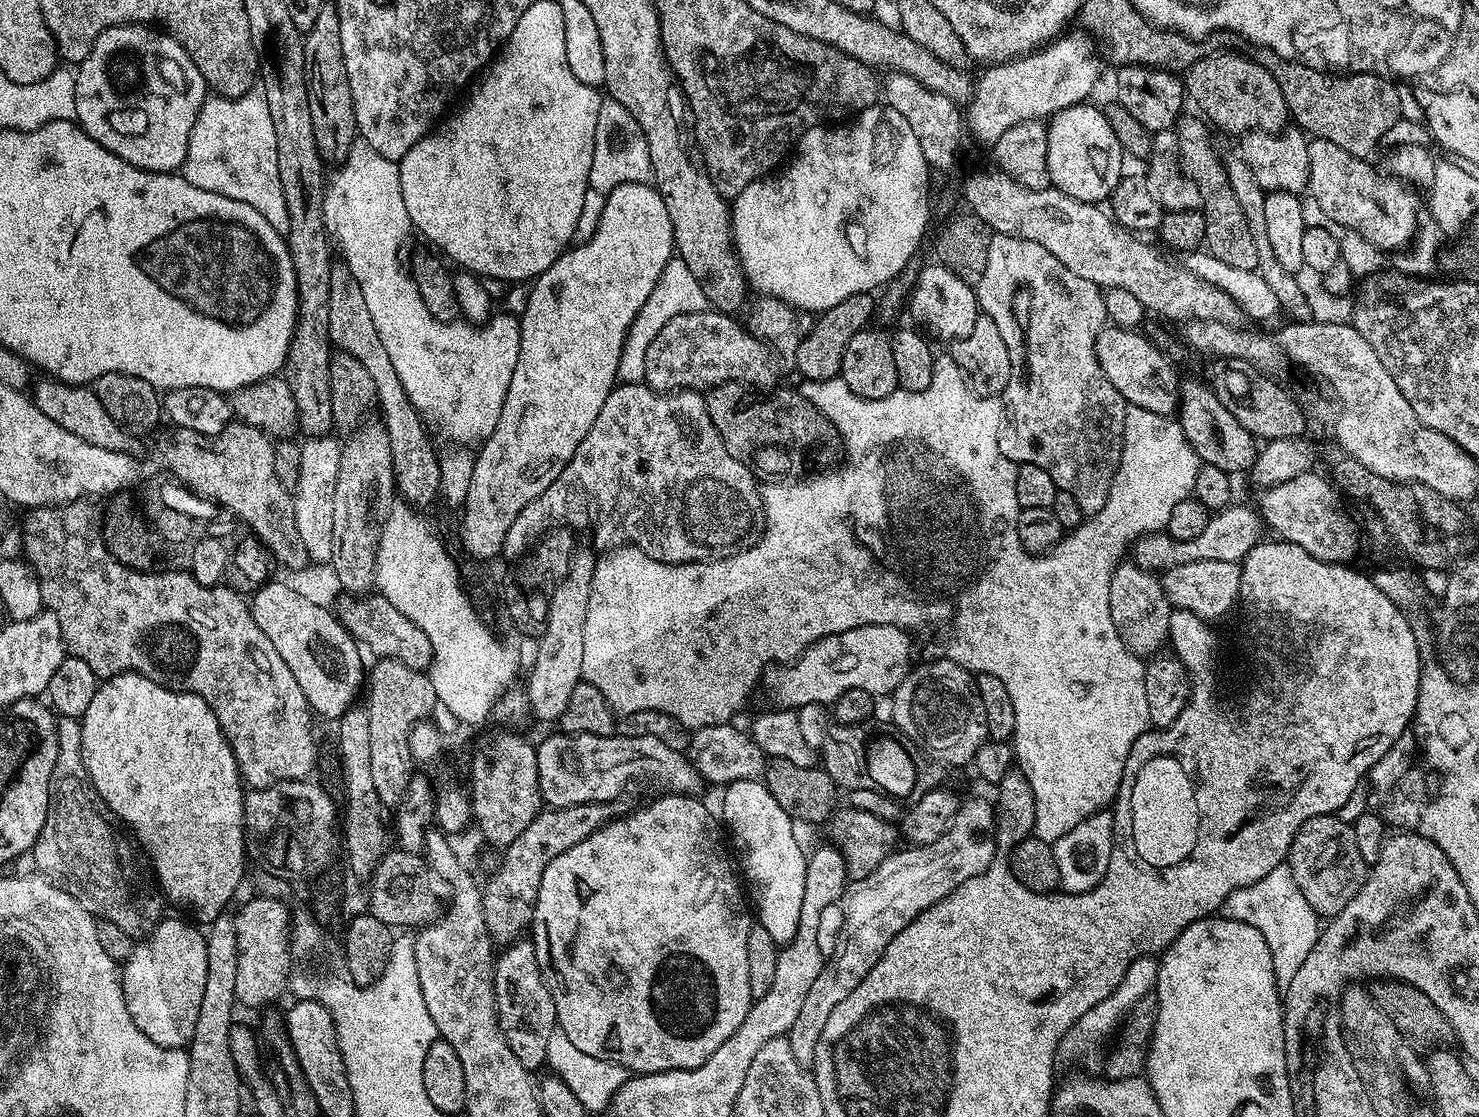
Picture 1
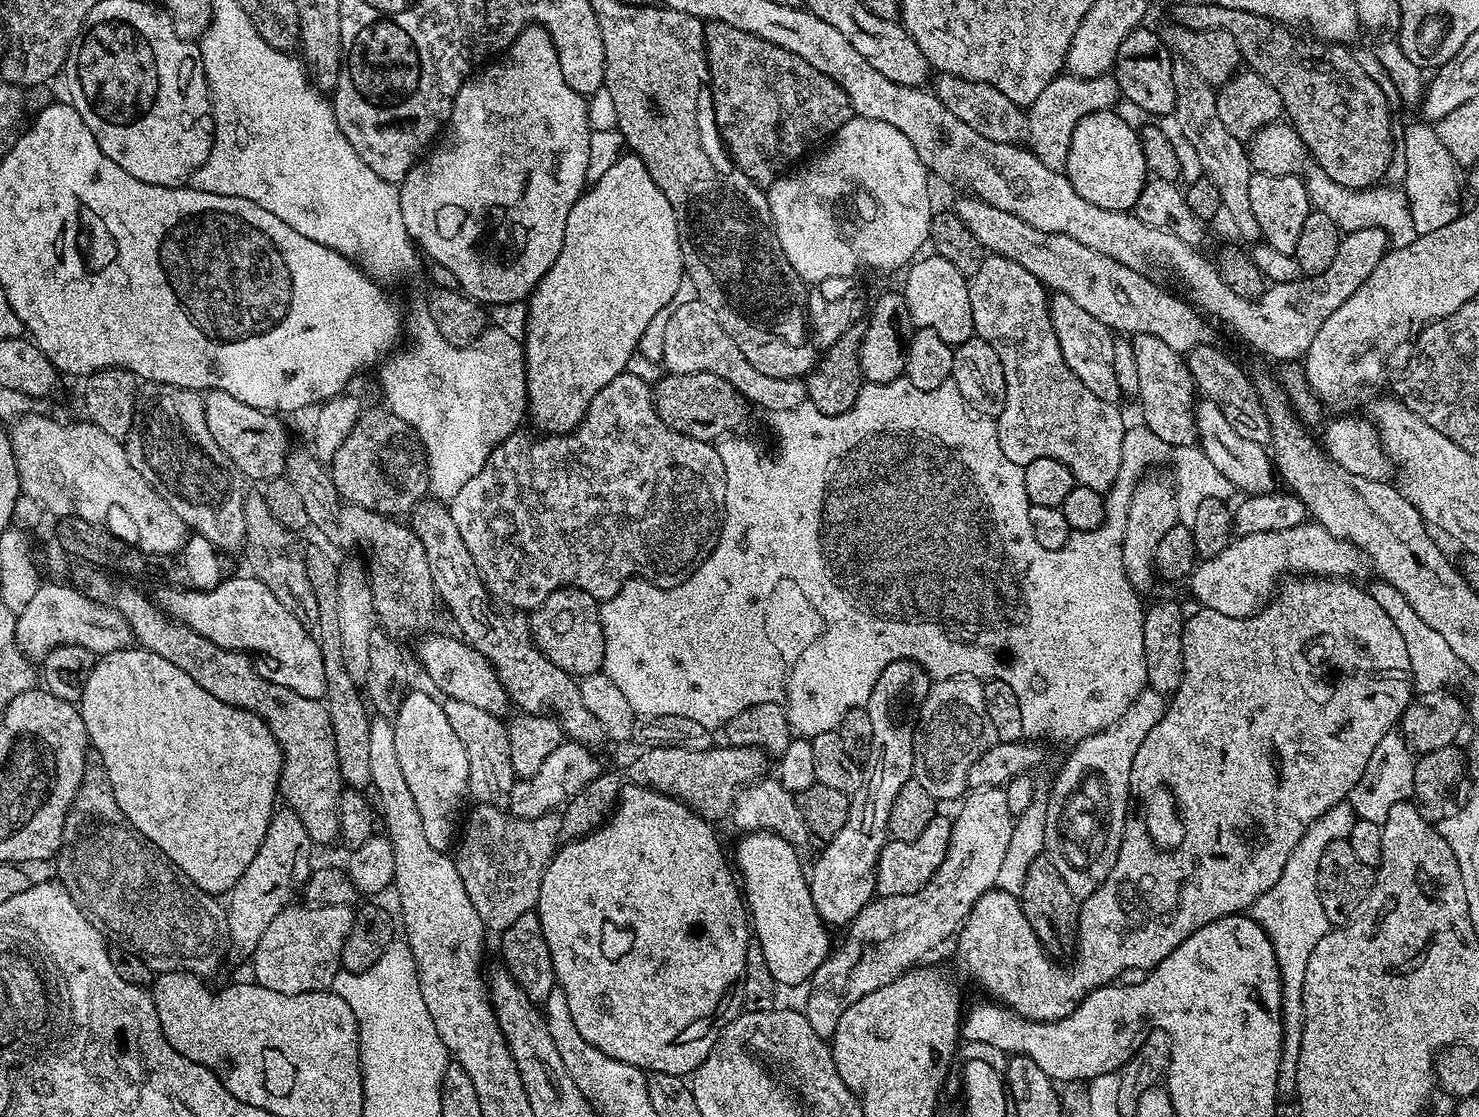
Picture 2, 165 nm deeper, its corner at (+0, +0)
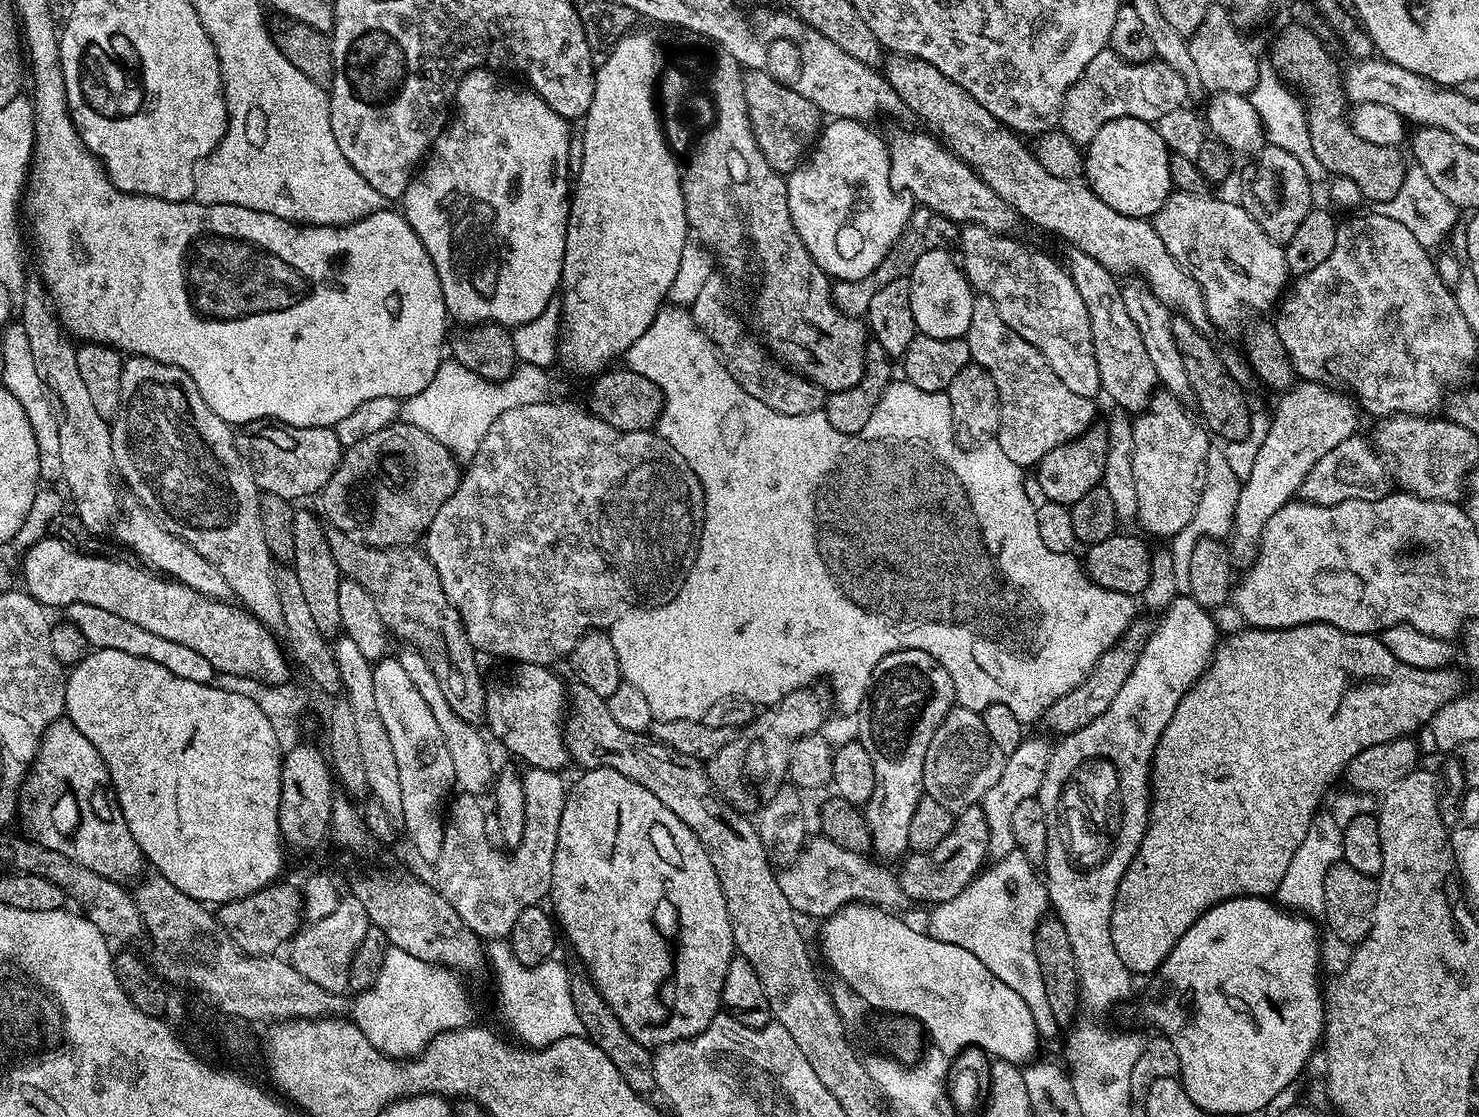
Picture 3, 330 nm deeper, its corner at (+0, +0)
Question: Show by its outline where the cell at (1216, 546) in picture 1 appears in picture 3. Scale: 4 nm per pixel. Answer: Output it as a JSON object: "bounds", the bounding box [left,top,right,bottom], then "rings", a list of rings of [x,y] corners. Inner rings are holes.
{"bounds":[1298,434,1394,506],"rings":[[[1357,434],[1346,438],[1346,442],[1338,442],[1334,450],[1329,450],[1324,457],[1318,458],[1318,462],[1314,462],[1298,493],[1303,503],[1334,506],[1338,502],[1386,498],[1393,491],[1394,476],[1385,457],[1362,436]]]}

